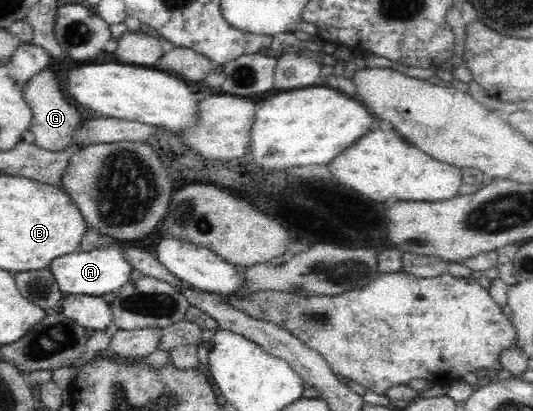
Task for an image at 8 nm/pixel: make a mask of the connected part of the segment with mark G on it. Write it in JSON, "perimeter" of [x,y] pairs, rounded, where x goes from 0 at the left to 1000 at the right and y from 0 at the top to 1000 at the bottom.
{"perimeter":[[[90,163],[39,207],[39,217],[45,241],[60,265],[62,285],[53,309],[53,319],[66,333],[60,350],[75,363],[105,372],[126,365],[137,353],[143,319],[152,311],[150,292],[154,287],[150,287],[150,273],[143,273],[150,265],[139,258],[109,212],[113,200],[101,175],[103,165]]]}

